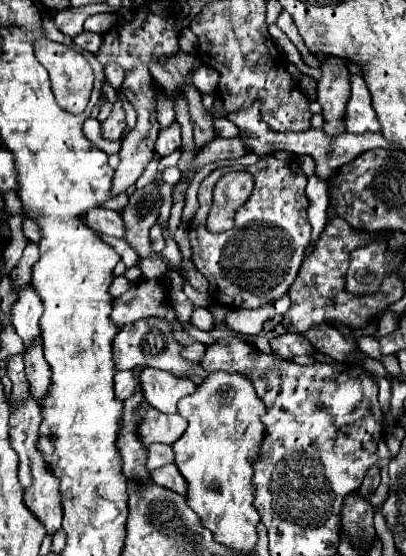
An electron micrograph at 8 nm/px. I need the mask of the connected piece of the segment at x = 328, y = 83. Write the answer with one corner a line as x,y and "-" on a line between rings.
329,57
321,65
323,77
317,83
319,103
323,107
325,125
323,131
327,135
345,133
343,129
343,107
347,105
349,95
349,71
345,67
345,59

